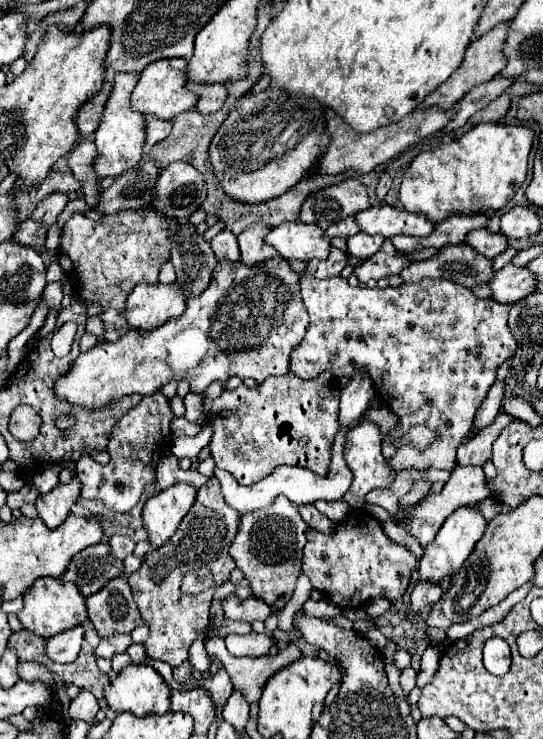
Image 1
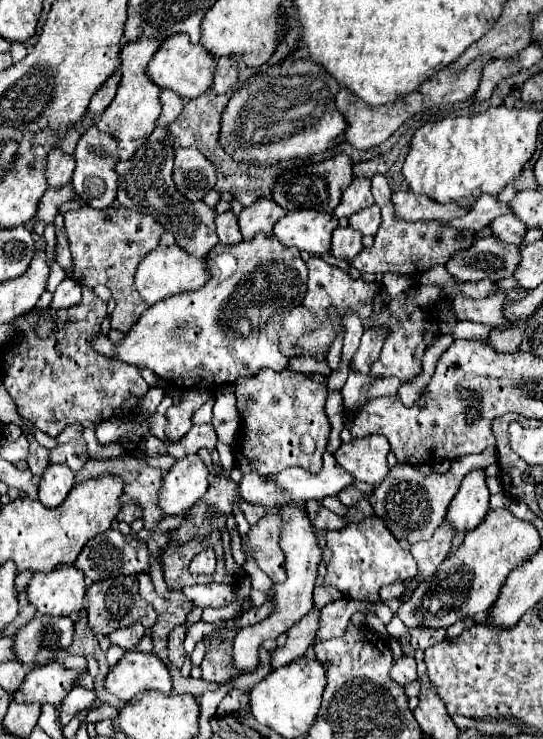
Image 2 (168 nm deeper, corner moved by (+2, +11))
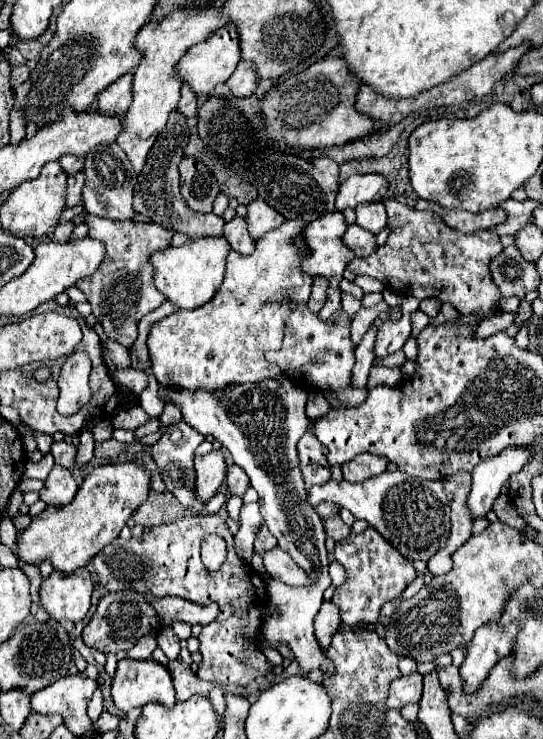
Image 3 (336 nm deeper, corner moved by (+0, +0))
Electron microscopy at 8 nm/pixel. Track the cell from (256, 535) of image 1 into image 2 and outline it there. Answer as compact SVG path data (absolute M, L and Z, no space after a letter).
M277 510L267 512L245 536L241 536L243 554L251 556L275 584L285 580L285 554L281 552L279 536L281 516L277 516Z

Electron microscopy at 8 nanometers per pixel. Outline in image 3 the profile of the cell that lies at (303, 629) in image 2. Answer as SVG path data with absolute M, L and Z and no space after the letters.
M323 601L321 611L315 619L315 635L323 649L327 649L331 645L331 637L335 635L335 631L339 631L339 627L341 627L339 607L335 607L335 603L331 603L331 601Z

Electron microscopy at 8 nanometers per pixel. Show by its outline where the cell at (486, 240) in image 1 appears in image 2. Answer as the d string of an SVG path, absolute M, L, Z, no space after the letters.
M505 214L501 218L495 218L489 224L489 228L493 230L493 236L499 238L501 242L517 244L517 246L521 246L521 240L523 240L523 236L527 232L525 224L521 220L517 220L515 214Z

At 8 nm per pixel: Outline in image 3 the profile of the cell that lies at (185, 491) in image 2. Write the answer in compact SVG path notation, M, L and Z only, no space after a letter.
M213 449L207 455L195 455L195 471L197 471L197 487L195 487L197 497L201 501L209 501L221 487L227 473L223 451Z

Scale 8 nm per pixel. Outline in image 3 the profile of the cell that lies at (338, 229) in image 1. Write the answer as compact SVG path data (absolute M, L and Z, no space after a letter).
M375 173L353 175L339 185L335 207L343 211L345 207L355 207L359 203L377 203L385 197L387 187L389 183L381 175Z

